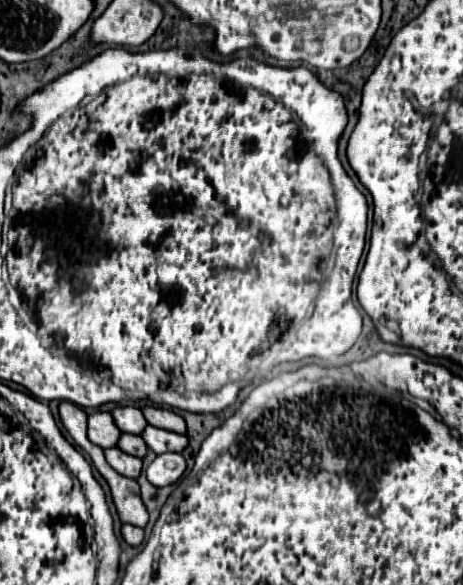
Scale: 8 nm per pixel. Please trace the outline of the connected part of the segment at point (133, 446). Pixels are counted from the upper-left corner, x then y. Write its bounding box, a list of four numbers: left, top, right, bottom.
[117,434,147,458]

